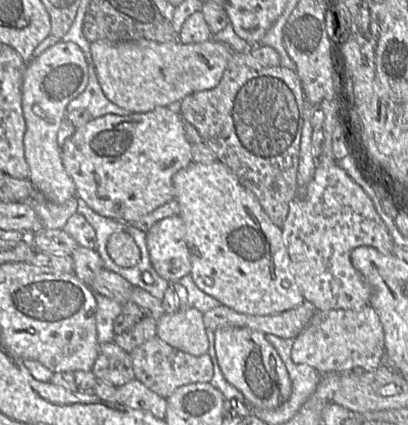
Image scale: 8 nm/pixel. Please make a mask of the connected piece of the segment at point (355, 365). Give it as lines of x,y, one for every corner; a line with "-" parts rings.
371,305
358,310
316,311
304,330
294,338
291,359
307,364
319,374
368,372
385,362
384,330

